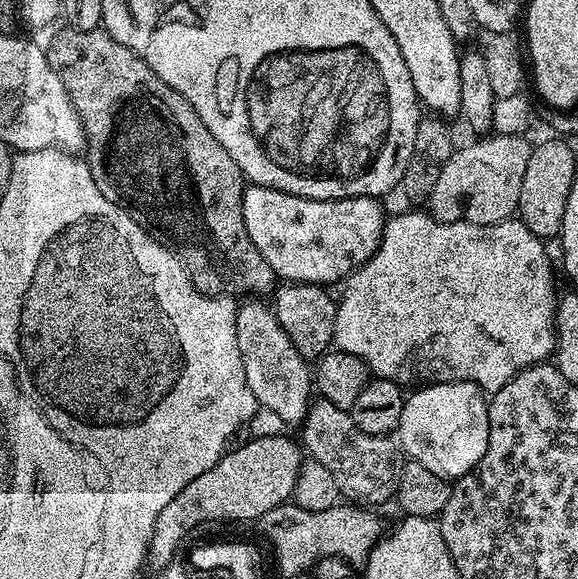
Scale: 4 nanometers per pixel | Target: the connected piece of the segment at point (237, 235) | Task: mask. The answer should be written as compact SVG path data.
M64 27L64 30L49 45L46 45L46 52L48 65L58 75L58 79L62 79L62 87L66 87L66 91L70 95L70 103L74 103L74 111L78 113L80 125L84 129L84 144L86 154L88 153L86 164L92 173L94 183L98 183L98 191L102 191L102 195L106 195L106 199L110 199L110 203L114 203L119 209L125 209L133 217L135 223L138 223L138 227L145 229L155 241L165 245L180 260L182 267L192 280L192 286L200 293L207 293L210 297L237 295L236 293L262 295L258 293L269 292L268 294L271 294L278 281L276 272L272 270L270 263L266 263L266 259L262 259L262 251L258 251L258 247L254 247L250 235L246 235L246 223L242 219L242 199L246 188L246 178L240 172L238 163L234 163L234 159L230 159L226 147L222 147L222 143L218 143L218 139L214 139L214 135L210 135L210 127L206 127L206 123L202 123L198 111L194 111L191 103L178 91L174 91L174 87L170 87L165 81L158 79L158 75L154 75L150 66L133 49L122 47L122 43L118 43L118 39L111 37L108 30L103 27L90 31Z

